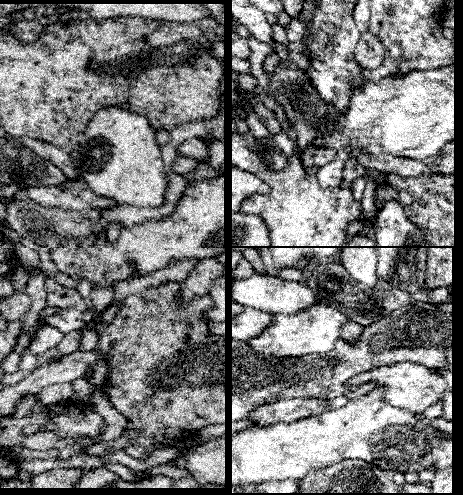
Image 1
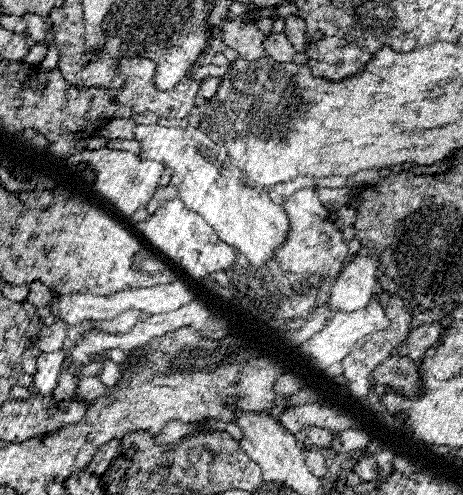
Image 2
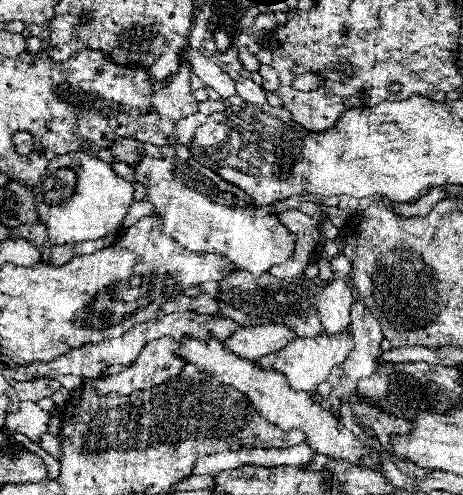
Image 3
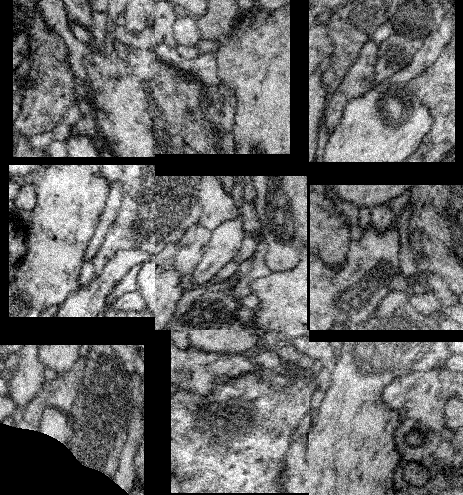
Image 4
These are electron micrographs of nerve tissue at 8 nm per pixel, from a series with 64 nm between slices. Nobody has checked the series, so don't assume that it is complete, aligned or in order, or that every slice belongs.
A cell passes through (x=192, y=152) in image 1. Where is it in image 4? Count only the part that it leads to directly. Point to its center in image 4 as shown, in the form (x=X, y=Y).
(x=381, y=218)

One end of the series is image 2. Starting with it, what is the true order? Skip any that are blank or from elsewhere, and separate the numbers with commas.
2, 3, 4, 1

